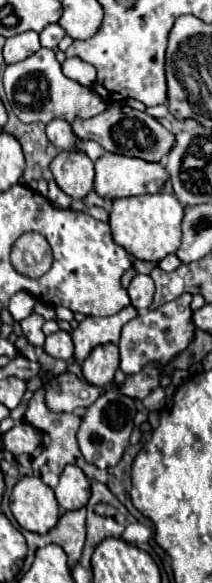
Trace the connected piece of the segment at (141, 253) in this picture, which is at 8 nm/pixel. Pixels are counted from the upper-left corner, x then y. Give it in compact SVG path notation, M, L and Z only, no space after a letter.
M156 193L156 195L136 195L136 197L122 197L114 199L110 211L110 227L114 241L128 249L130 255L144 261L158 263L166 255L174 253L180 247L182 237L182 217L184 207L174 195Z

